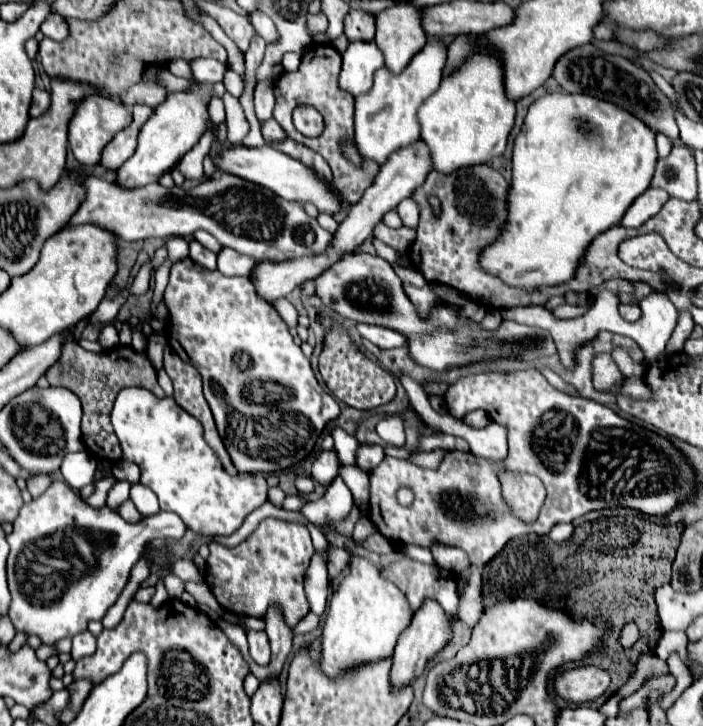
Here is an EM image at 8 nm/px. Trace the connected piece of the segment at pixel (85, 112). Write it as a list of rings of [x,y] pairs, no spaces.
[[[89,94],[81,102],[75,102],[75,114],[69,120],[69,148],[73,156],[83,164],[83,166],[95,166],[101,154],[101,148],[123,128],[127,128],[133,120],[131,110],[121,102],[113,100],[105,94]]]

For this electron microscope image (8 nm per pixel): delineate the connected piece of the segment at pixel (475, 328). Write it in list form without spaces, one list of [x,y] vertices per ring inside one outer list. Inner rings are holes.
[[[347,252],[327,270],[323,270],[321,276],[313,278],[313,282],[315,282],[315,294],[325,306],[335,310],[343,318],[399,332],[407,340],[405,346],[409,350],[411,360],[435,372],[463,368],[475,362],[495,358],[535,360],[553,356],[557,352],[551,334],[541,328],[525,326],[513,320],[503,320],[495,332],[485,330],[481,322],[475,322],[473,318],[461,318],[459,306],[443,300],[431,306],[427,318],[421,318],[417,306],[411,302],[411,298],[403,288],[403,280],[395,274],[393,266],[381,256]]]

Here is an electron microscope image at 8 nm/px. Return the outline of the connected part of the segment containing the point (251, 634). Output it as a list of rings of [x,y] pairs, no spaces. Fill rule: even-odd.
[[[249,630],[247,632],[247,638],[249,638],[249,650],[251,650],[251,656],[257,664],[269,664],[269,658],[271,658],[271,648],[269,648],[269,640],[267,640],[267,634],[265,632],[257,632],[257,630]]]

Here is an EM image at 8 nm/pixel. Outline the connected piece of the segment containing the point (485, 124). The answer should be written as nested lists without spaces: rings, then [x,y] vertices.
[[[477,52],[473,54],[459,70],[455,70],[447,80],[441,82],[441,86],[425,100],[425,104],[419,108],[419,126],[421,126],[421,140],[429,148],[431,166],[439,174],[453,174],[461,168],[471,168],[479,164],[487,164],[491,158],[501,156],[507,146],[507,136],[513,128],[515,118],[515,104],[509,102],[503,94],[503,78],[501,78],[501,62],[495,54]]]

